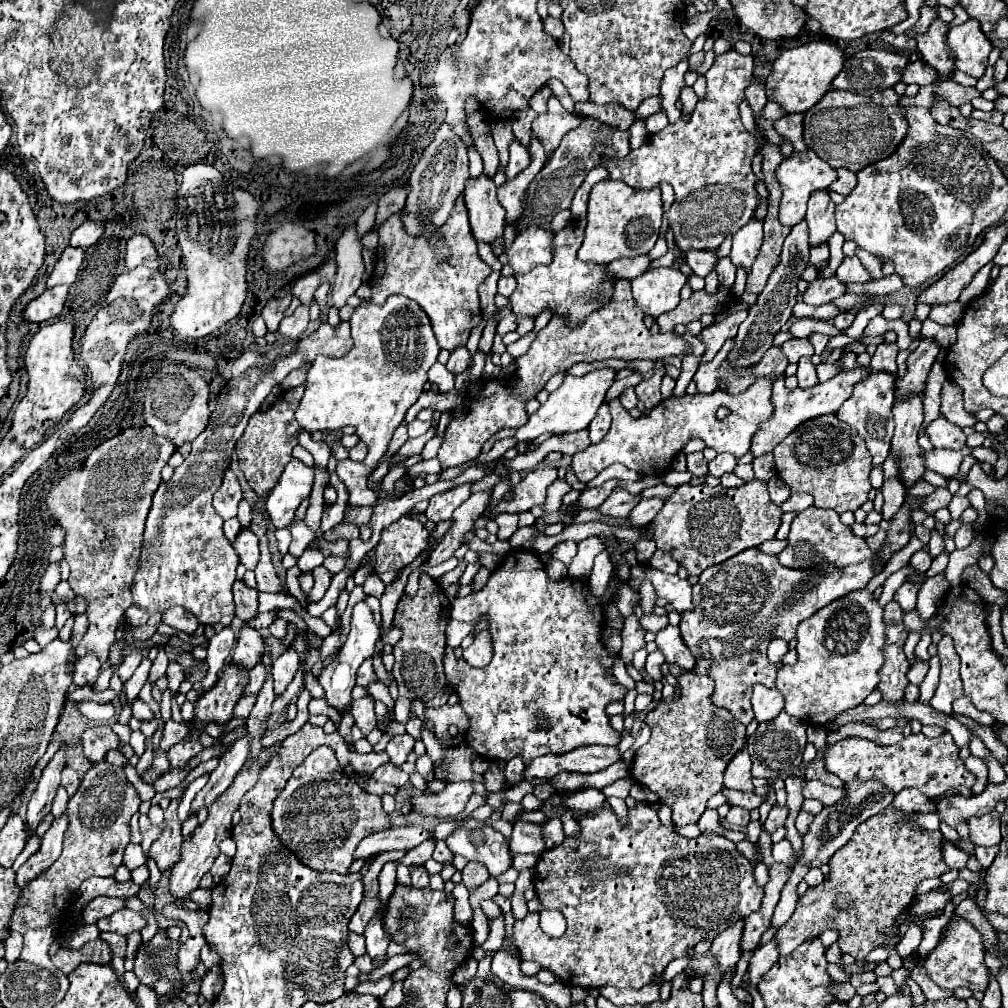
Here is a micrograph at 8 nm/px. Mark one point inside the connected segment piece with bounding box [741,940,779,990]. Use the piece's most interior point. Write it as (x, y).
(764, 957)

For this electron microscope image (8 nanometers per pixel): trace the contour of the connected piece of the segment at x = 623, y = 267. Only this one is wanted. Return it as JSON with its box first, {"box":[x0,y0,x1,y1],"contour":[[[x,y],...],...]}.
{"box":[603,256,649,280],"contour":[[[637,256],[637,258],[621,258],[615,262],[609,262],[607,266],[603,266],[603,270],[613,276],[613,278],[623,278],[623,280],[633,280],[635,276],[643,274],[649,266],[649,258],[647,256]]]}

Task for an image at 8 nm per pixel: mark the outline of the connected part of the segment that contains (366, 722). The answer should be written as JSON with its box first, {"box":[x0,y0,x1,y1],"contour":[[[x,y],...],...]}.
{"box":[351,696,377,736],"contour":[[[365,696],[365,698],[355,700],[355,702],[351,704],[351,714],[353,714],[353,718],[355,718],[355,724],[357,724],[359,730],[363,732],[363,736],[367,736],[367,734],[375,728],[375,724],[377,724],[373,706],[375,706],[373,696]]]}

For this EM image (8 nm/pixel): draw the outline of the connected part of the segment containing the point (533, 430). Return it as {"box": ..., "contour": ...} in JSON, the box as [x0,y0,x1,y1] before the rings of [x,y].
{"box":[515,368,615,442],"contour":[[[603,368],[603,370],[591,370],[585,376],[567,376],[563,380],[563,384],[549,394],[547,402],[543,402],[539,406],[539,410],[529,418],[529,422],[521,428],[517,428],[515,438],[517,442],[527,442],[527,440],[535,440],[537,436],[545,434],[545,432],[553,432],[553,434],[563,434],[563,432],[577,432],[589,426],[589,422],[595,418],[597,408],[603,404],[605,392],[607,388],[613,384],[615,378],[615,370],[611,368]]]}

